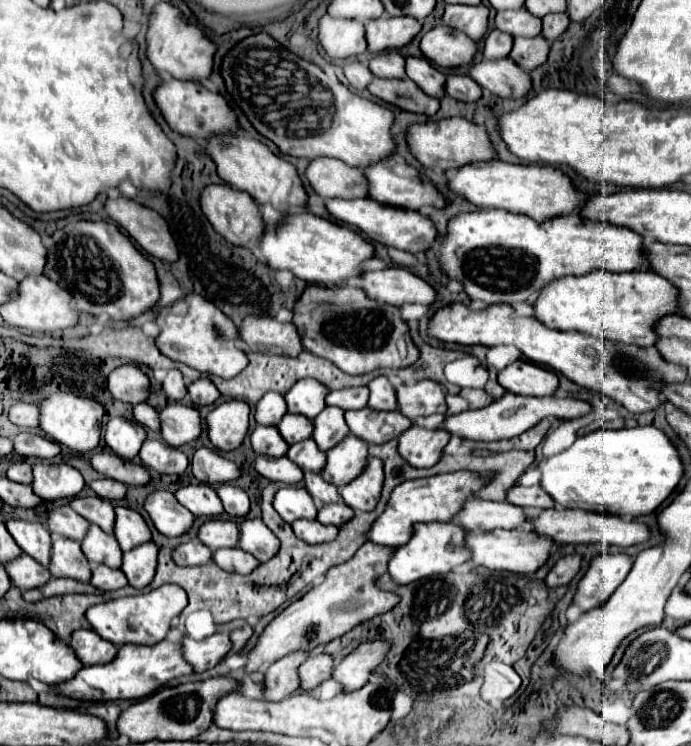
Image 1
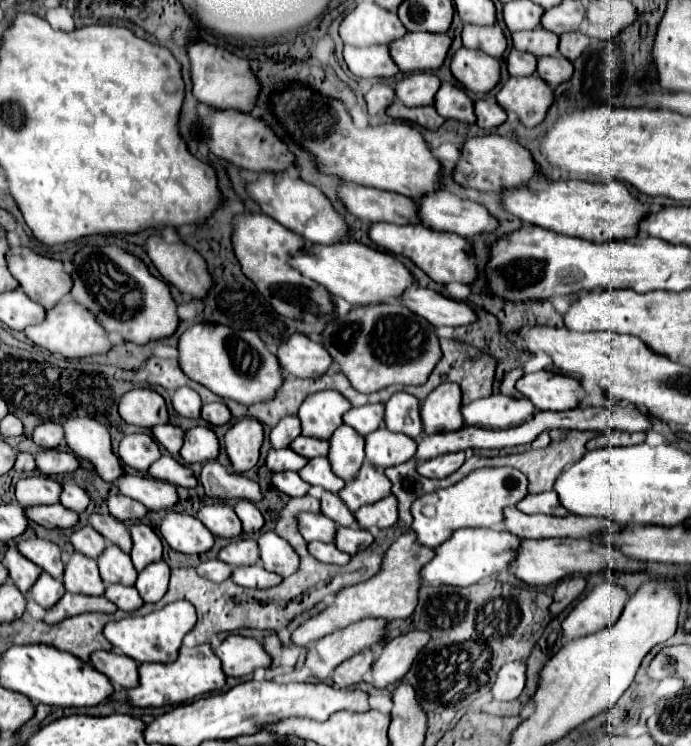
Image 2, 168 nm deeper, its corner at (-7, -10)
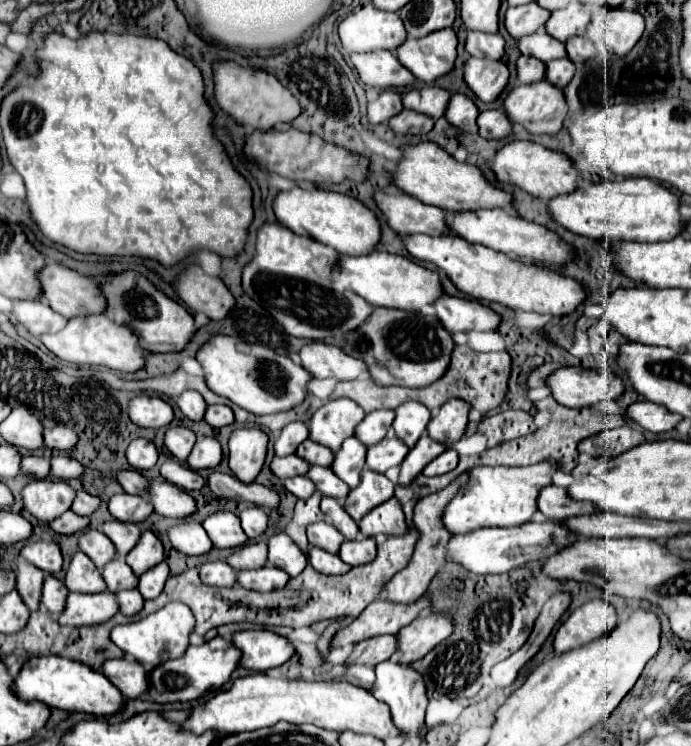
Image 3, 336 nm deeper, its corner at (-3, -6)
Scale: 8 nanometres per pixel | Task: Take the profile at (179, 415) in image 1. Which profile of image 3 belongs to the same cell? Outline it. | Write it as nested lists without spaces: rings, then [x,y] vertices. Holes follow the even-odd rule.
[[[200,438],[186,460],[190,468],[194,470],[212,470],[222,462],[222,448],[216,438]]]

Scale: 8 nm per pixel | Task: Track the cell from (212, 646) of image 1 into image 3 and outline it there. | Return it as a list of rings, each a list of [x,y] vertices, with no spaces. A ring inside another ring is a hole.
[[[270,630],[236,632],[234,646],[238,646],[244,652],[240,666],[254,672],[266,672],[270,668],[282,666],[296,652],[286,636],[280,636]]]

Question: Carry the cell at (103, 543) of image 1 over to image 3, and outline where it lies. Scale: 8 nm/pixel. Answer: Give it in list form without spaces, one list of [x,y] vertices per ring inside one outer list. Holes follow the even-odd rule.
[[[120,558],[106,564],[106,568],[102,570],[102,578],[108,584],[110,592],[114,592],[114,594],[118,590],[132,590],[132,588],[138,586],[138,578],[128,568],[128,564],[124,560],[120,560]]]

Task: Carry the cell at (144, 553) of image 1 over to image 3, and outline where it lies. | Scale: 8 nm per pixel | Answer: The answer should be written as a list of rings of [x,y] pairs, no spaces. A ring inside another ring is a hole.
[[[160,562],[154,568],[150,568],[148,572],[144,572],[140,576],[140,584],[138,584],[138,590],[144,596],[144,600],[160,596],[162,588],[166,584],[166,578],[168,578],[168,564],[166,562]]]

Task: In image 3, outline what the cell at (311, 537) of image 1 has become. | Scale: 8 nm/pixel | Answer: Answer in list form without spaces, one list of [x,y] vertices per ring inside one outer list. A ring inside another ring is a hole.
[[[310,548],[308,558],[310,558],[312,568],[316,568],[316,572],[326,574],[326,576],[338,576],[338,574],[346,574],[346,572],[352,568],[352,566],[344,564],[344,562],[340,560],[340,556],[328,554],[328,552],[320,550],[320,548]]]

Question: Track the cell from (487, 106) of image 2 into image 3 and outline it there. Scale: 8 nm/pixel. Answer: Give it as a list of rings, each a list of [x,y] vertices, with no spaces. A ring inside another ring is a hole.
[[[500,110],[482,112],[478,116],[478,126],[480,126],[480,136],[486,140],[500,140],[512,132],[512,124],[508,116]]]

